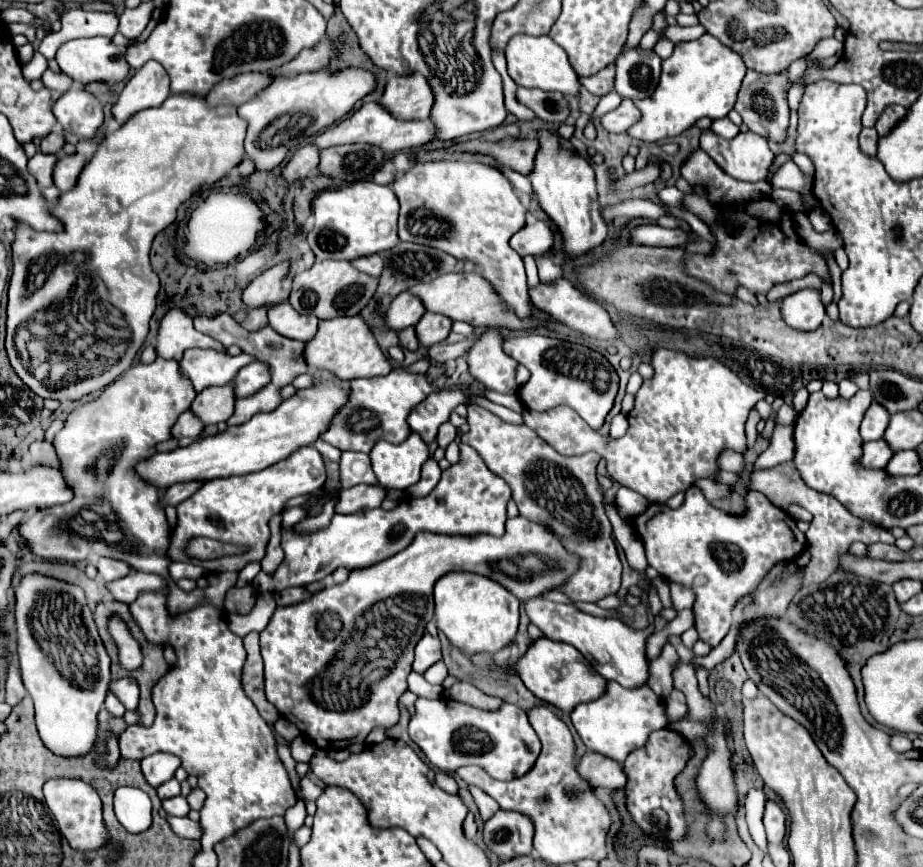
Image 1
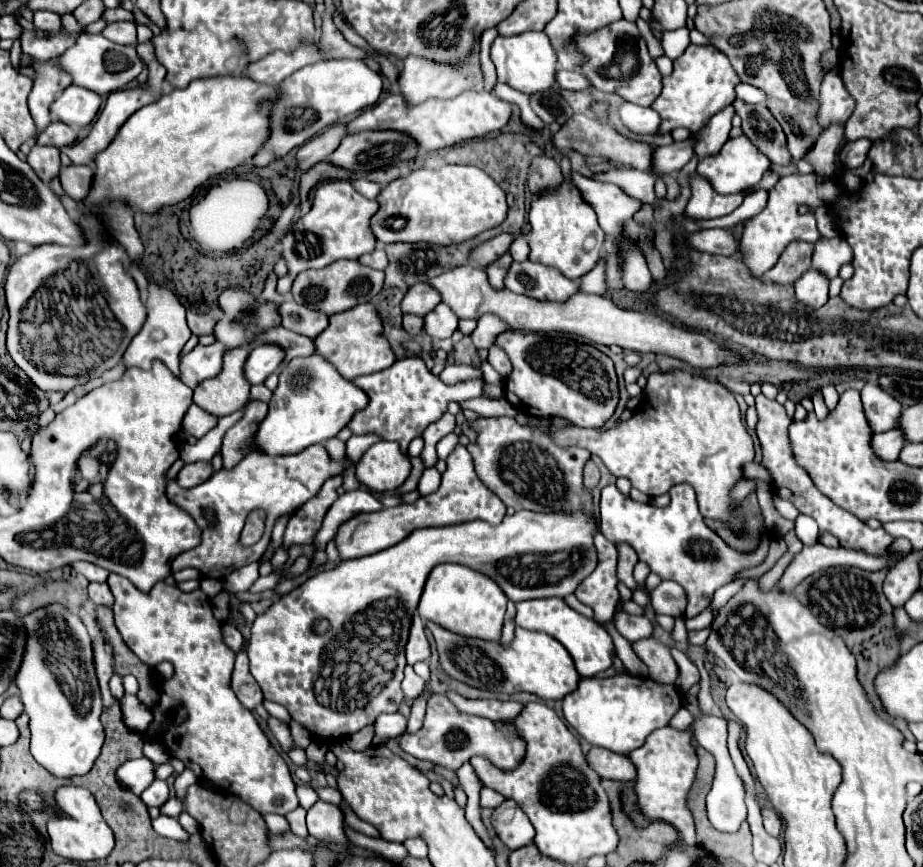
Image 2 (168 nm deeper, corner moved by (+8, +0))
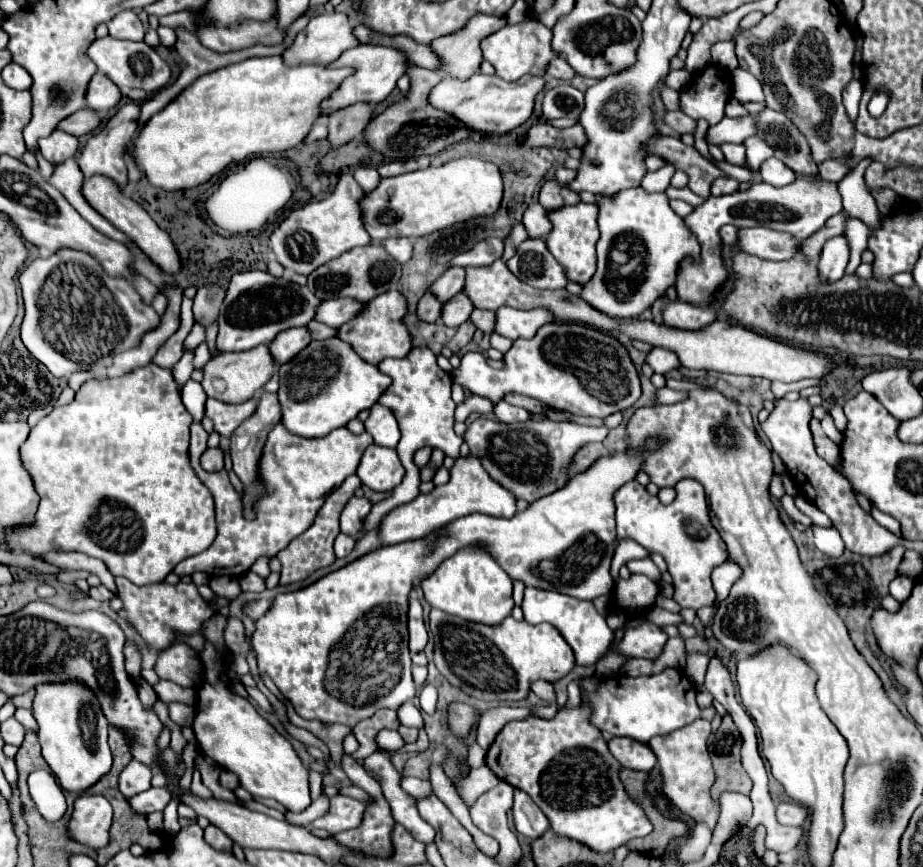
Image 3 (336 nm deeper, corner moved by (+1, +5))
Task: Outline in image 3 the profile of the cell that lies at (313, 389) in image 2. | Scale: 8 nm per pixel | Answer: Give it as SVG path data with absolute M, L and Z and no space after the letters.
M339 338L315 340L305 346L293 360L279 368L279 378L279 402L283 410L281 424L287 432L301 438L323 438L329 432L343 428L349 420L357 418L361 410L369 410L391 384L389 376L355 356L351 346Z

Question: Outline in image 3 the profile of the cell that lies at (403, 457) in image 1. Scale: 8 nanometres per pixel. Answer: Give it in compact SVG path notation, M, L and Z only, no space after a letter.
M371 444L361 458L357 476L375 492L391 492L395 486L401 484L405 470L395 448Z

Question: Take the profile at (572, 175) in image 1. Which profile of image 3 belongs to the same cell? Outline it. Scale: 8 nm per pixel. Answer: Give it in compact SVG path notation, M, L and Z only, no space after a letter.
M579 202L575 206L563 206L563 208L547 212L547 218L553 224L553 230L545 238L547 250L553 254L553 258L559 264L567 268L567 278L579 284L587 284L597 268L595 244L599 240L598 214L599 206L587 204L587 202Z

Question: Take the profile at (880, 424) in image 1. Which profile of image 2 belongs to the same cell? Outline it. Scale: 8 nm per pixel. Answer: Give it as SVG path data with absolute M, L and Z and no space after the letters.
M866 383L860 393L862 393L866 417L874 433L884 433L898 427L900 413L902 413L900 401L888 397L888 393L878 383Z

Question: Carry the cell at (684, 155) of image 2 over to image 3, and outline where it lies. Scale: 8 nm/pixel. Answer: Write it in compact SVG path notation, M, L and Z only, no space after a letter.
M753 116L745 118L723 118L719 124L711 126L705 134L707 144L725 144L725 142L737 142L741 144L747 136L755 134L755 122Z

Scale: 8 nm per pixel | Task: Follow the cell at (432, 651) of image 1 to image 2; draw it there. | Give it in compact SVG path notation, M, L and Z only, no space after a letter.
M414 613L410 637L406 643L406 661L408 665L414 665L418 661L428 661L428 657L430 657L430 645L424 635L424 621L420 619L418 613Z

